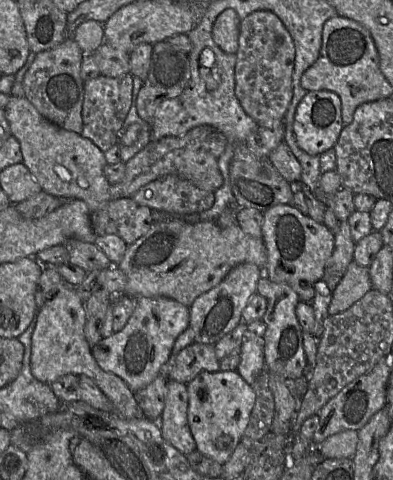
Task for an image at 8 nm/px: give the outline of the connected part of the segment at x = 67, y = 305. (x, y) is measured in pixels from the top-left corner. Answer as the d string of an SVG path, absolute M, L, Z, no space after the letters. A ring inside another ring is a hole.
M63 284L56 295L38 309L31 340L31 372L39 381L51 384L66 374L86 375L111 400L115 412L126 419L140 415L136 393L118 376L104 371L94 359L85 332L86 311L75 287Z

